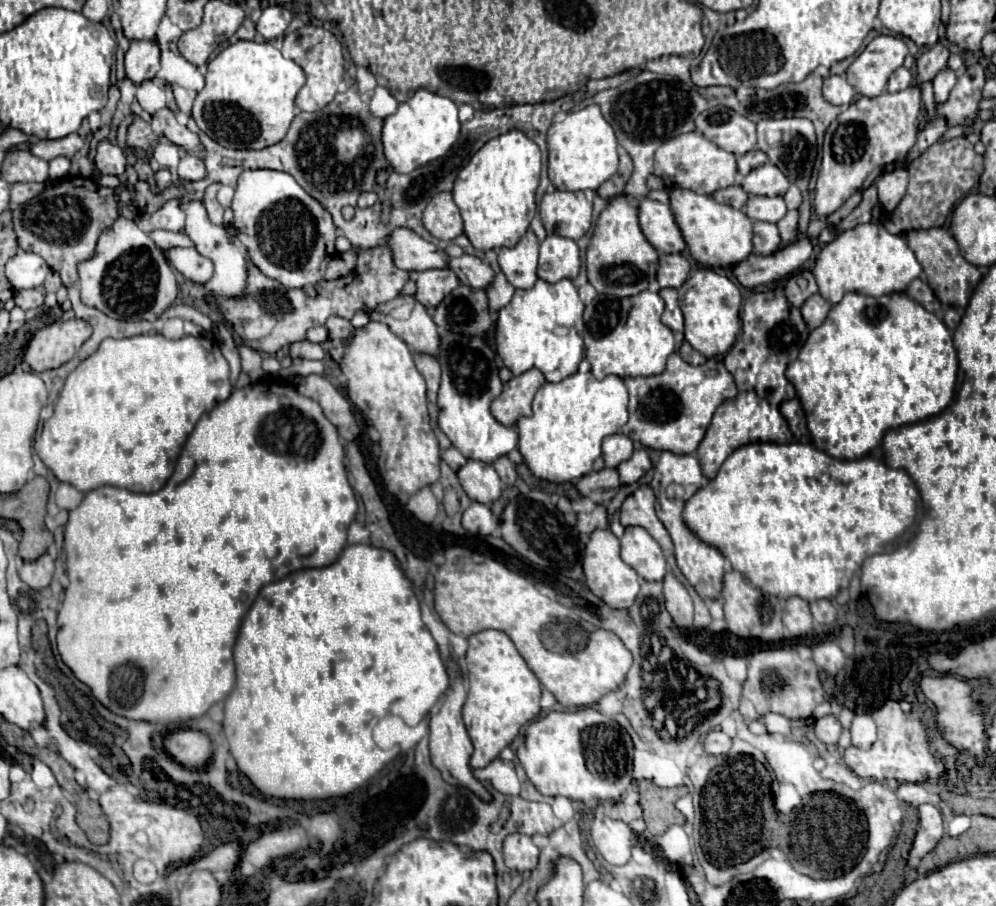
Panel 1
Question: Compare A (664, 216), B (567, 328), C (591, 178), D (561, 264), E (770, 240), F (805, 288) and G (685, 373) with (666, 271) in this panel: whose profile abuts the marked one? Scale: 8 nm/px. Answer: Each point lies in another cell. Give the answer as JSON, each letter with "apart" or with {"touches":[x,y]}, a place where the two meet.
{"A":{"touches":[671,253]},"B":"apart","C":"apart","D":"apart","E":"apart","F":"apart","G":"apart"}

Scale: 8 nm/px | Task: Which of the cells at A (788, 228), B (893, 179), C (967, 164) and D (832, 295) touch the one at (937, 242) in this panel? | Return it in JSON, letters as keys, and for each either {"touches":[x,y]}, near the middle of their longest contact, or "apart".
{"A":"apart","B":"apart","C":{"touches":[924,228]},"D":{"touches":[913,252]}}

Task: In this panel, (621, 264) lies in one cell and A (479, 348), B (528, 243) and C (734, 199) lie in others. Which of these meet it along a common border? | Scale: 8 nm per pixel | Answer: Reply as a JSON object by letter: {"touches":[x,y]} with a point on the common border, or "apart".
{"A":"apart","B":"apart","C":"apart"}

